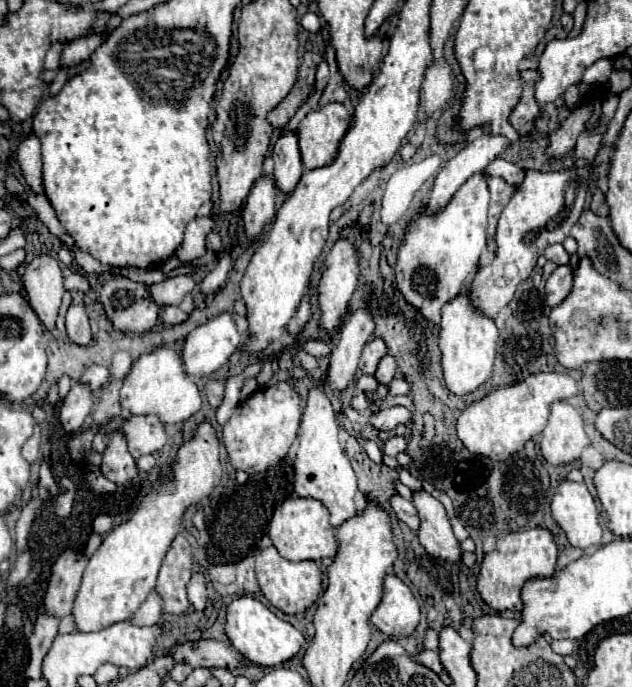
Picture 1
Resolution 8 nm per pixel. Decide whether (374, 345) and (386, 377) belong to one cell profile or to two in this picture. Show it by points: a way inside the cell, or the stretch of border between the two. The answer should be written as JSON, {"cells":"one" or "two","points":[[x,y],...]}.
{"cells":"two","points":[[373,375],[375,373],[375,370],[377,369],[377,366],[379,365],[379,362],[383,359],[383,356],[386,356],[388,353]]}

